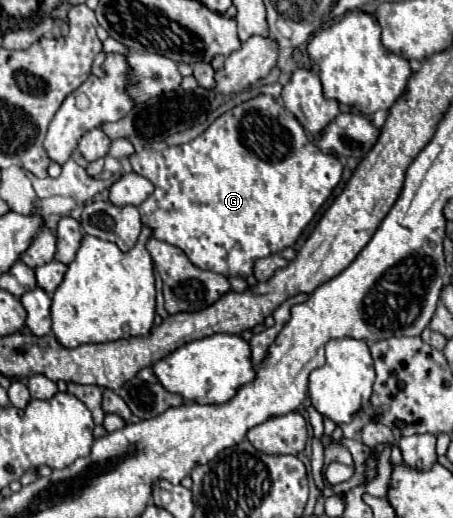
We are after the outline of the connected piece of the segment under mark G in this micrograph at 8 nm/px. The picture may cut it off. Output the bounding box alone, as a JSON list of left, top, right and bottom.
[130,95,342,277]

